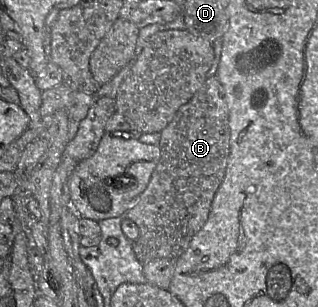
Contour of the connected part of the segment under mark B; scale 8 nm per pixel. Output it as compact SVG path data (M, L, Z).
M207 77L202 88L176 110L173 118L159 134L158 163L147 187L124 214L125 218L138 227L138 237L132 246L141 263L157 258L176 259L187 249L192 237L207 220L212 196L223 175L229 142L227 106L216 78Z

